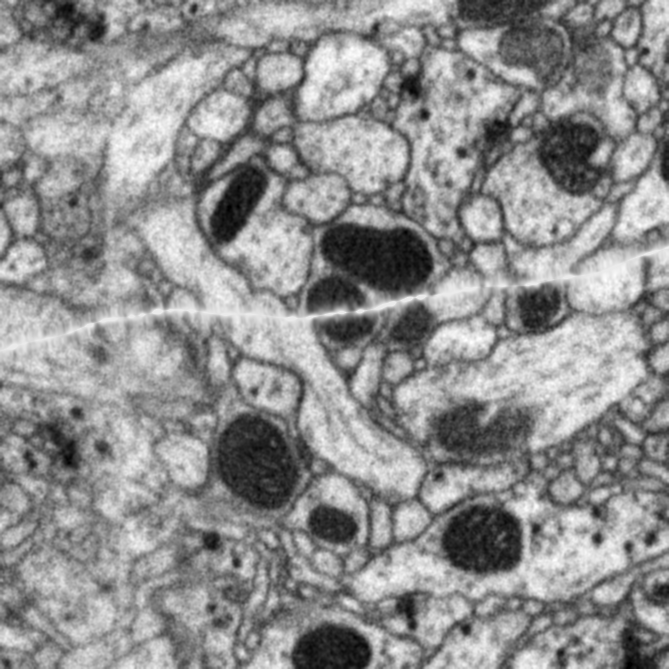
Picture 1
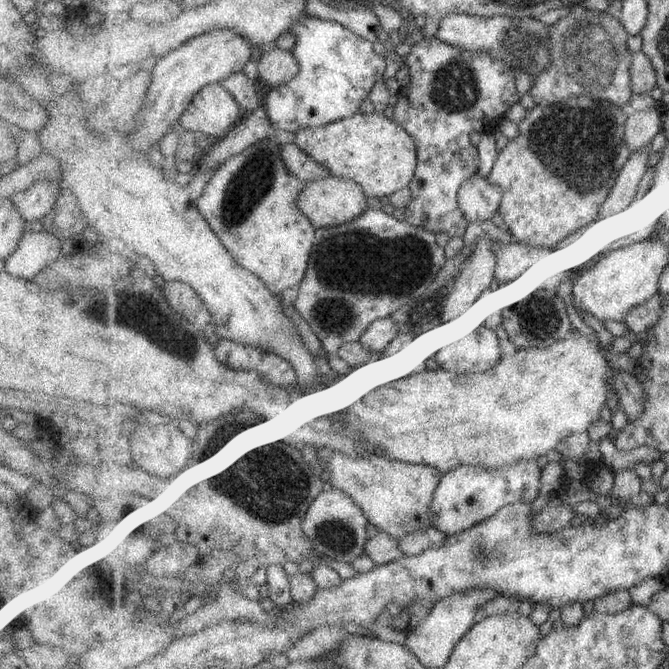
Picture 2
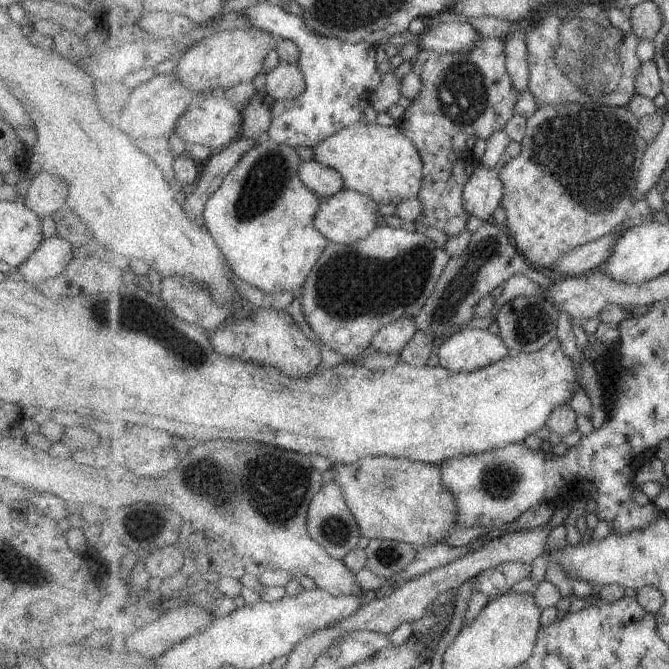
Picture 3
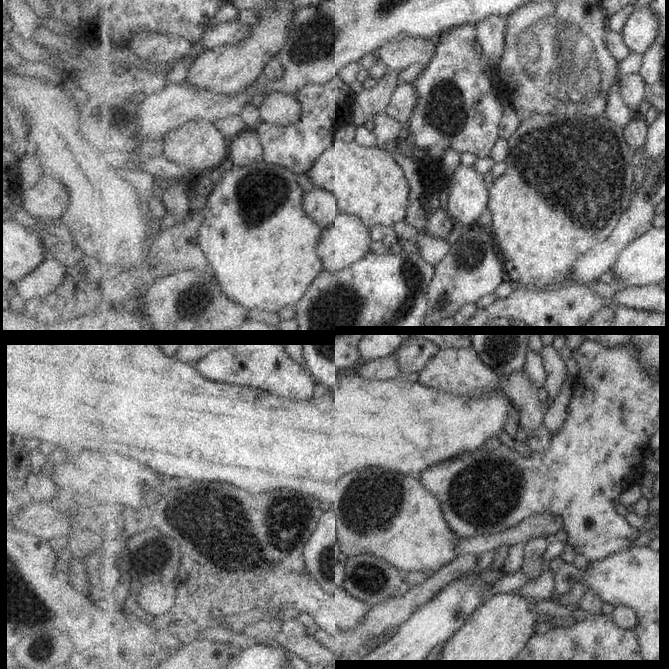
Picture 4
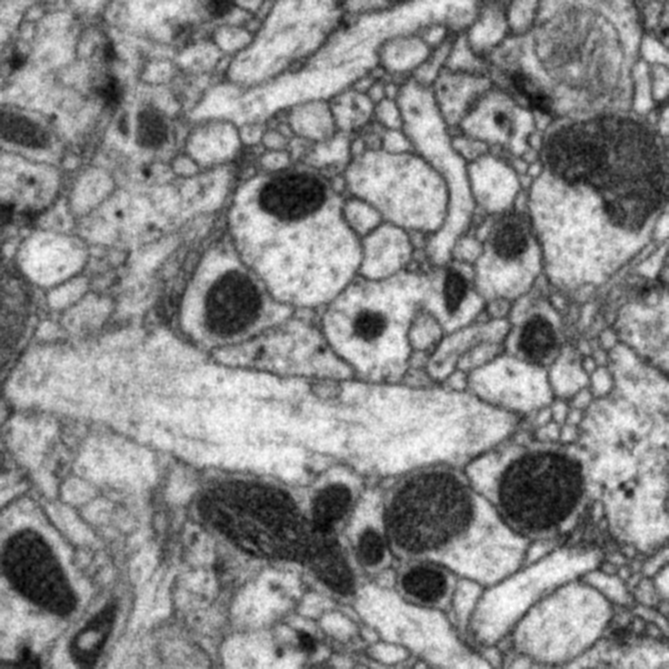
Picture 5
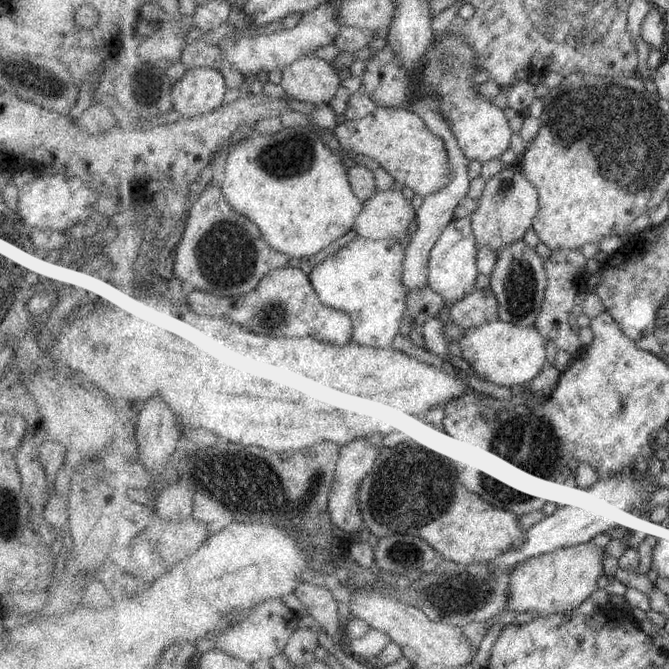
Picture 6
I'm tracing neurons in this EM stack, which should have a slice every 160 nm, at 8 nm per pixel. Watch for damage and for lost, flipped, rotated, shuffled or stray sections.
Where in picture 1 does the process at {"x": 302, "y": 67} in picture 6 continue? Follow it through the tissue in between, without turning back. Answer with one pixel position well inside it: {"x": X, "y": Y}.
{"x": 277, "y": 74}

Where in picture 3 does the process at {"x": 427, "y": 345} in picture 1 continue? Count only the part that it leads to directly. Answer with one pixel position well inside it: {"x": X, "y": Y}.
{"x": 470, "y": 350}

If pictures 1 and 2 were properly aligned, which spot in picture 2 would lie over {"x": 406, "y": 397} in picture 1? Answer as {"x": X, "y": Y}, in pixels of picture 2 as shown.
{"x": 408, "y": 408}

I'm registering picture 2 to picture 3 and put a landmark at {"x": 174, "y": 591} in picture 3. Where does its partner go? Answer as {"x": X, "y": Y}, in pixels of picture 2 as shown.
{"x": 177, "y": 596}

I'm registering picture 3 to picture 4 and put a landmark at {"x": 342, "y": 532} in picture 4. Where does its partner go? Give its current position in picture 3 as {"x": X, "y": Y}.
{"x": 364, "y": 518}

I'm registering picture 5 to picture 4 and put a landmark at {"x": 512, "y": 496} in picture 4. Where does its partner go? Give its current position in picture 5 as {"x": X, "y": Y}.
{"x": 561, "y": 494}

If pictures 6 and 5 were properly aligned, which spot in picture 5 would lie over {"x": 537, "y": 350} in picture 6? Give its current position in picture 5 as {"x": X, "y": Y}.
{"x": 549, "y": 393}

